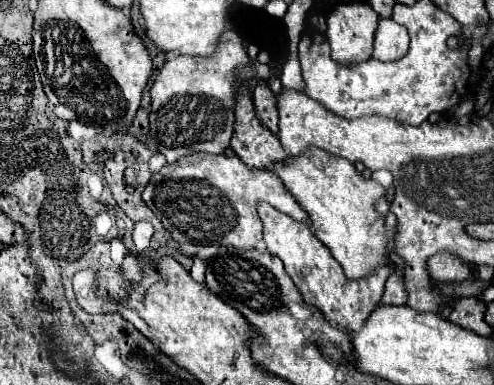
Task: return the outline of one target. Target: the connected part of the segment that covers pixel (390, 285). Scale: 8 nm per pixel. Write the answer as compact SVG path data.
M395 269L385 285L385 293L381 297L383 305L403 305L407 303L407 293L405 293L405 283L403 283L403 273L401 269Z

